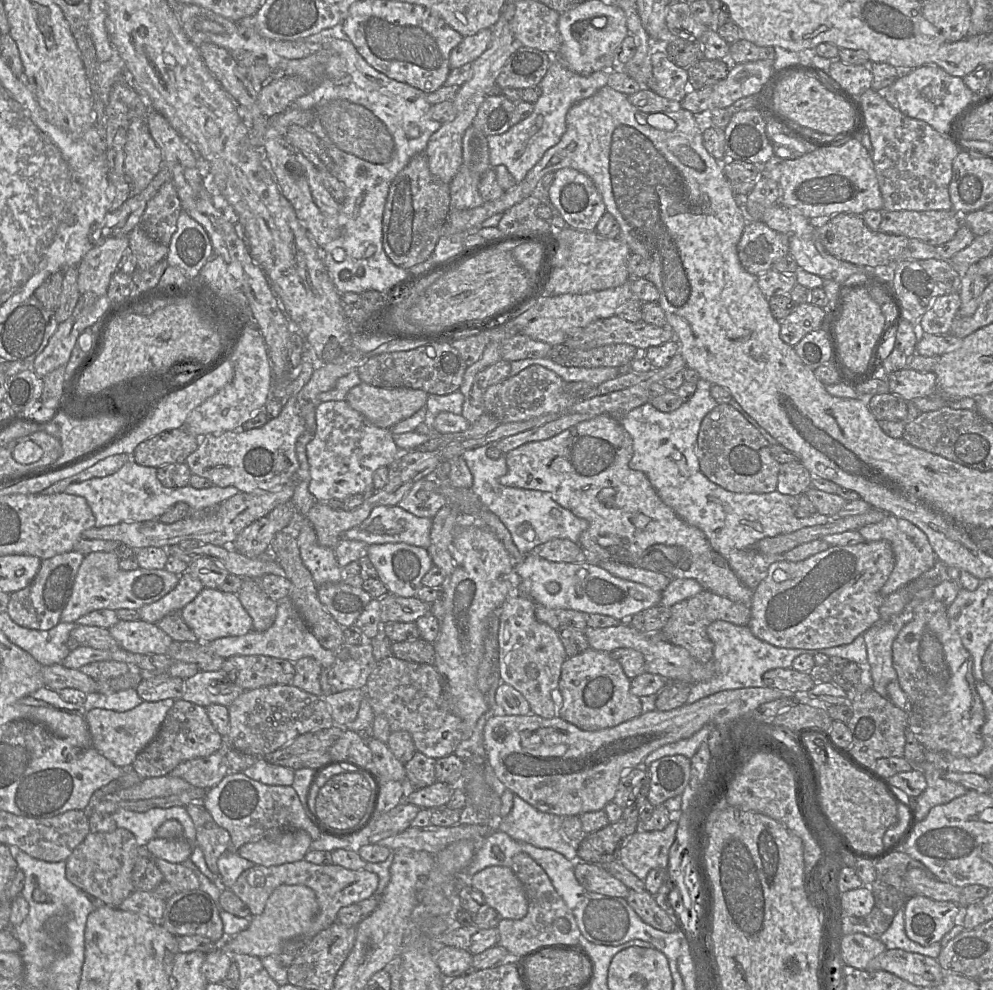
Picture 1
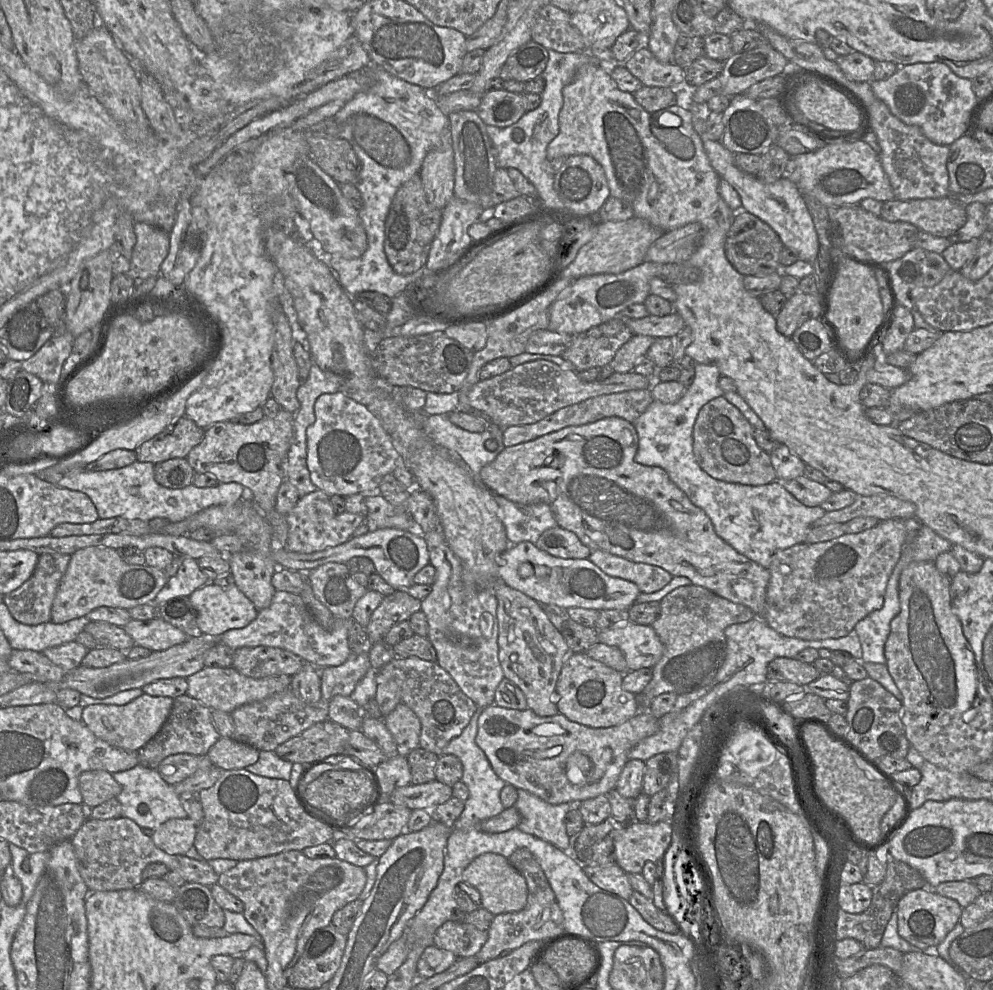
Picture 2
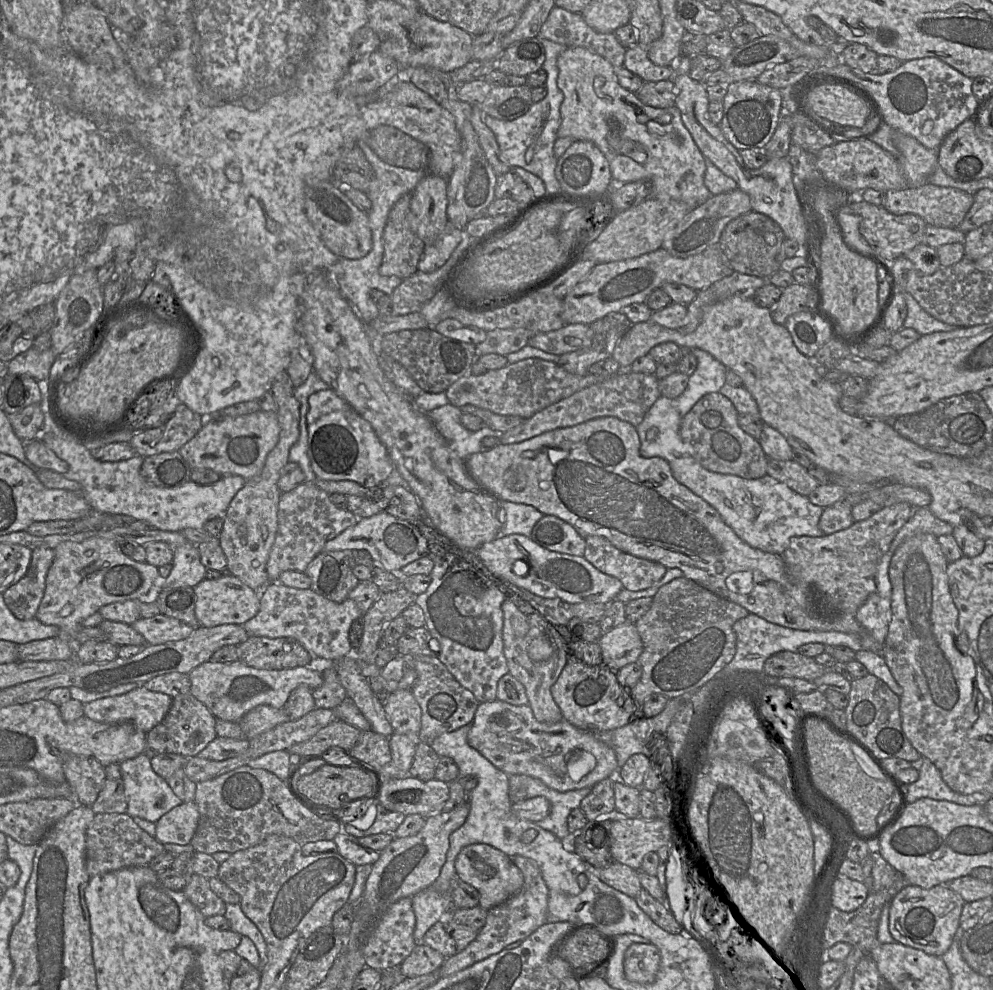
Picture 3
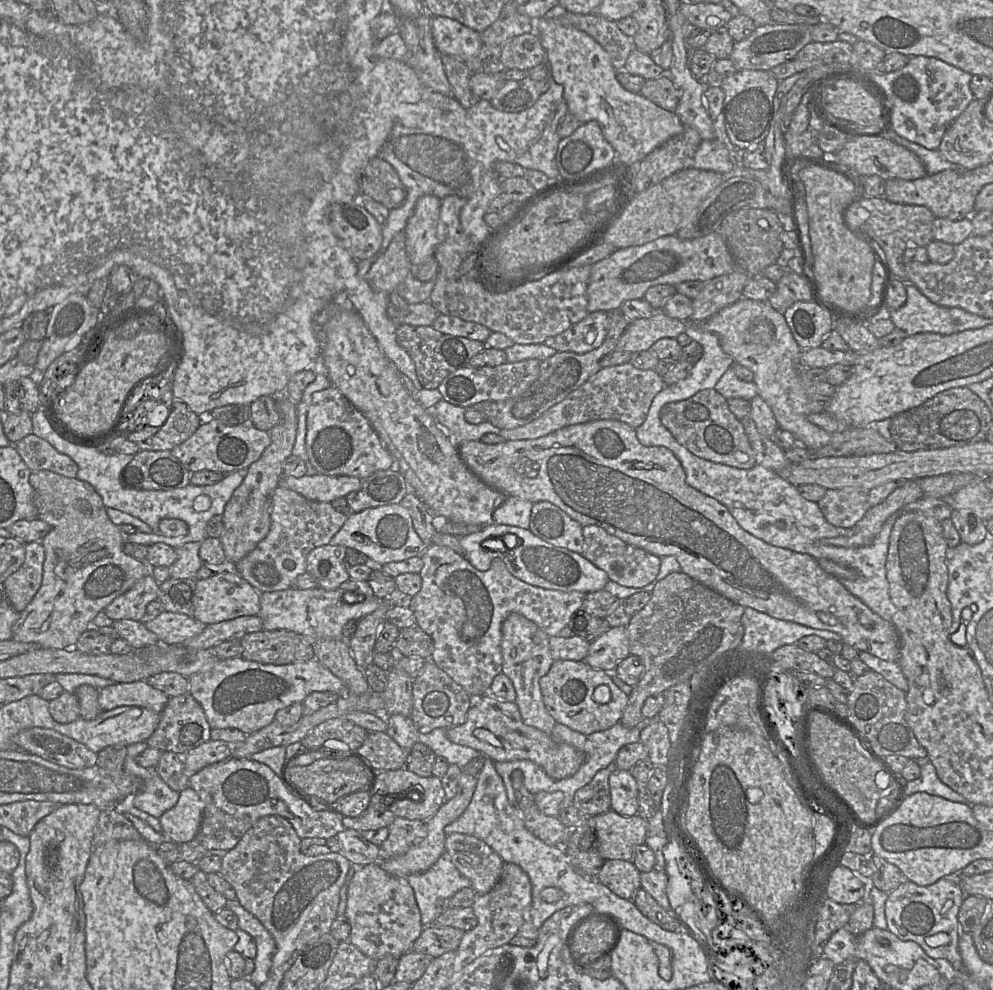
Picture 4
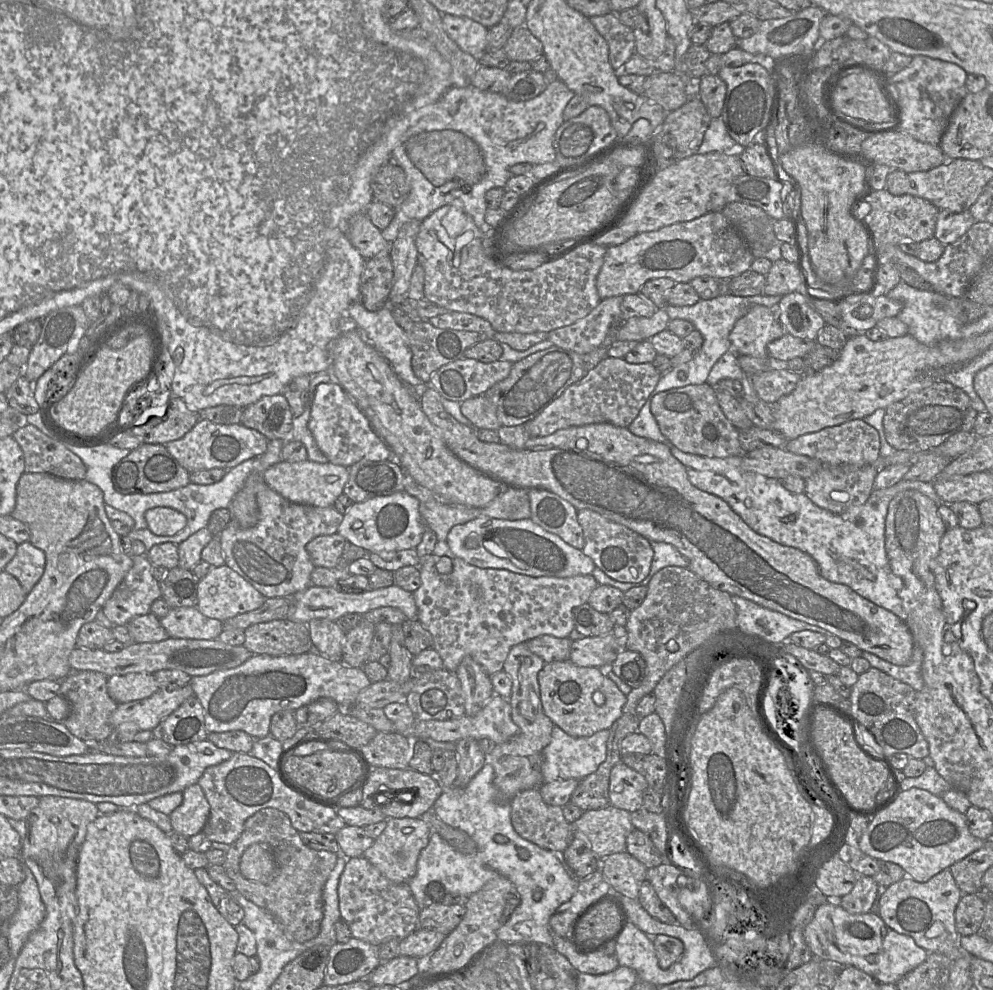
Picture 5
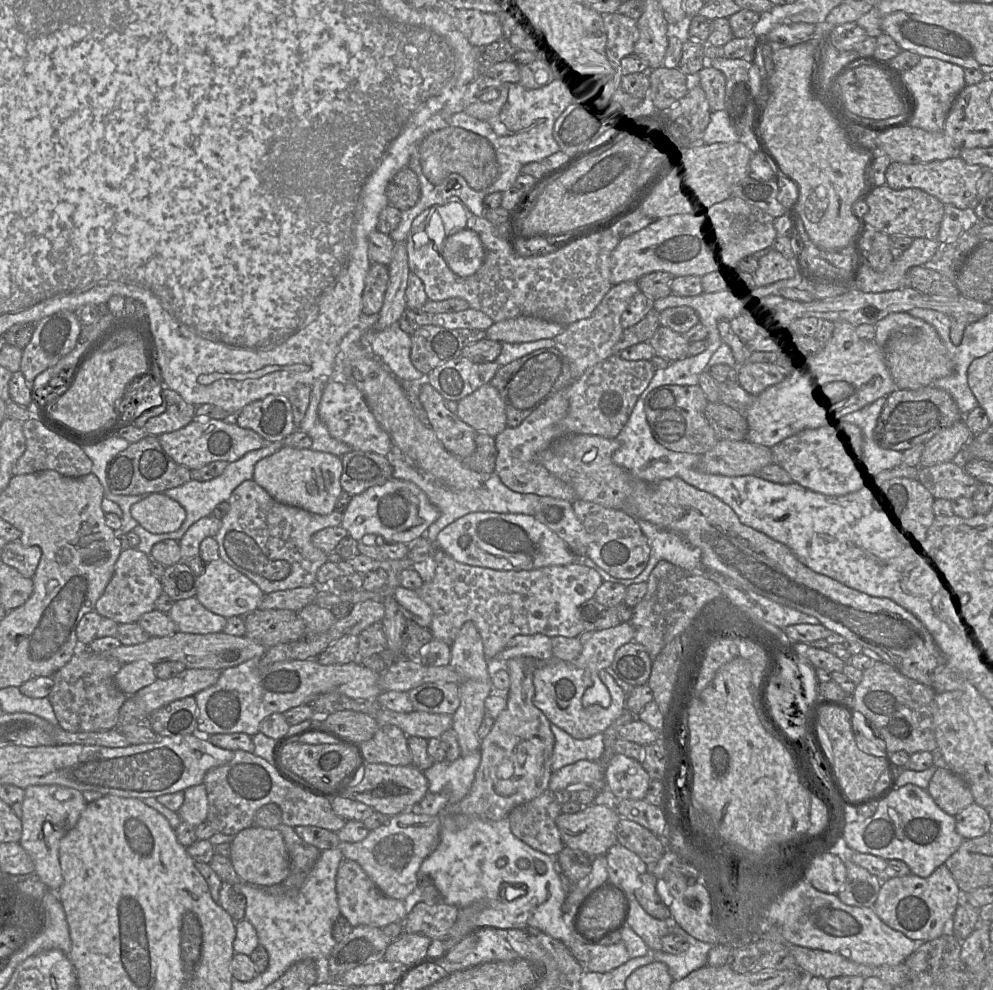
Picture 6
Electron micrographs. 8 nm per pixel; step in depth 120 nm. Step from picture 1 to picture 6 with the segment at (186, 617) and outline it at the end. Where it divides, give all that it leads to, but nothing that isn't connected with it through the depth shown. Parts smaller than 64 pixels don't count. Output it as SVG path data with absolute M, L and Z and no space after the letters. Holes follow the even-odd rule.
M219 558L207 563L205 571L198 576L195 597L209 611L228 619L233 616L245 617L258 609L264 593L248 577Z

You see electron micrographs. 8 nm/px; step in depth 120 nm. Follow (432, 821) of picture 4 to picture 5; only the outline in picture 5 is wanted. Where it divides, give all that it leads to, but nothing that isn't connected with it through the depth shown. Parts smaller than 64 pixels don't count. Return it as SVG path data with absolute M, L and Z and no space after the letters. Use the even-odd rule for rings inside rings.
M472 738L461 739L456 743L458 760L456 787L465 787L481 770L486 762L486 755L479 746L479 742Z

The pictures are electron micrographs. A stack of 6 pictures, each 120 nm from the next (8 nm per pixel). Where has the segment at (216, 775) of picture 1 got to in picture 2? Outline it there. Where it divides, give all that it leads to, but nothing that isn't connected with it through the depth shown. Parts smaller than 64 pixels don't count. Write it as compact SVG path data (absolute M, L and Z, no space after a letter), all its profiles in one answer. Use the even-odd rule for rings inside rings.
M180 753L166 757L156 770L165 783L174 786L193 775L197 770L206 770L212 765L206 755L196 756Z

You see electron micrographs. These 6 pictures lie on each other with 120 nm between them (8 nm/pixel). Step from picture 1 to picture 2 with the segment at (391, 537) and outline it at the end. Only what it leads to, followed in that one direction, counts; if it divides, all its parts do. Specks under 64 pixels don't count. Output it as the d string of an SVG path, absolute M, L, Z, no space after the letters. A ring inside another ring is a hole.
M378 492L368 494L365 503L367 506L365 523L369 531L397 528L422 535L420 526L404 508L394 507Z

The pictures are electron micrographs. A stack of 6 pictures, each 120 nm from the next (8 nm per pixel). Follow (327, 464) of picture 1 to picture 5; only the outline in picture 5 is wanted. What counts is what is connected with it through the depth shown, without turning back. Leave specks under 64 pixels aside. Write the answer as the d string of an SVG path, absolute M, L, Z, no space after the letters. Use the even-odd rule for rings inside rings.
M321 383L316 387L308 428L318 448L333 464L349 467L360 460L385 461L390 455L364 412L337 383Z

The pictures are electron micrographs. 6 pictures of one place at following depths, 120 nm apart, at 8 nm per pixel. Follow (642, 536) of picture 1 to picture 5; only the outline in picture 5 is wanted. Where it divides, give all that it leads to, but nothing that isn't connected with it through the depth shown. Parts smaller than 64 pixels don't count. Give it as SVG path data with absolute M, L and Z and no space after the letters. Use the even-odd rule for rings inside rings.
M428 385L427 389L419 399L420 406L423 412L426 414L431 423L439 430L441 436L450 449L450 451L458 457L463 462L467 463L469 466L480 471L481 473L495 478L508 486L522 488L526 490L530 489L544 489L548 490L564 500L568 501L573 505L576 510L589 509L595 511L610 521L619 523L634 532L642 535L649 541L665 542L673 545L683 556L685 556L689 561L688 568L694 572L698 577L709 583L714 588L727 592L731 596L739 596L748 600L755 602L756 604L768 608L773 611L780 612L786 616L806 622L814 626L818 626L827 630L828 632L838 636L843 641L848 641L856 645L862 651L870 652L876 656L882 658L883 660L890 662L892 664L903 666L909 663L912 657L912 653L915 647L913 636L909 630L905 621L900 619L897 615L891 611L882 608L870 600L860 596L849 586L831 582L825 579L819 572L818 566L813 558L807 553L790 546L785 546L779 544L772 539L758 534L753 529L751 529L741 517L735 513L731 507L720 497L710 494L708 492L699 490L693 486L687 476L685 466L679 462L671 453L670 449L663 443L646 439L643 437L636 436L632 434L628 428L618 427L609 423L596 423L588 424L584 426L574 426L566 429L561 429L553 434L544 437L533 437L530 438L522 449L512 449L509 446L499 443L487 443L480 441L477 436L477 428L468 427L460 422L458 422L452 415L450 415L442 404L442 397L440 394L431 386Z

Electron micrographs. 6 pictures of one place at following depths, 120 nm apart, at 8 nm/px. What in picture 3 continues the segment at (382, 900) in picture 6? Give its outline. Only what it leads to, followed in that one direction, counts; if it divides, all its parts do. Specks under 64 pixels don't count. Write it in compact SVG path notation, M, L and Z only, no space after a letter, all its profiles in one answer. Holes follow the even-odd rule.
M405 897L392 904L377 922L363 948L366 967L386 971L399 967L417 946L414 940L416 917L412 898Z

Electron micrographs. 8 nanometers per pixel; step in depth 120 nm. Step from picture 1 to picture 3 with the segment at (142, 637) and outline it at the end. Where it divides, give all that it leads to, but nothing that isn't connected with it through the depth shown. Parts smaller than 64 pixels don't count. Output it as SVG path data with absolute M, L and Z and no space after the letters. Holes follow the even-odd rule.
M161 613L151 618L140 617L131 626L144 637L147 645L183 640L194 630L189 625Z

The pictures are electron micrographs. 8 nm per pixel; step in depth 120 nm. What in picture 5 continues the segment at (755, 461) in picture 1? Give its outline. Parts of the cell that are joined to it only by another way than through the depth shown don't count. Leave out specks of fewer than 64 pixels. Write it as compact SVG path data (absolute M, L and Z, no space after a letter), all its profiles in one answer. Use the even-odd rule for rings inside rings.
M708 383L672 388L658 393L651 412L661 433L679 450L709 458L727 458L745 454L739 441L739 430L723 413L715 390Z

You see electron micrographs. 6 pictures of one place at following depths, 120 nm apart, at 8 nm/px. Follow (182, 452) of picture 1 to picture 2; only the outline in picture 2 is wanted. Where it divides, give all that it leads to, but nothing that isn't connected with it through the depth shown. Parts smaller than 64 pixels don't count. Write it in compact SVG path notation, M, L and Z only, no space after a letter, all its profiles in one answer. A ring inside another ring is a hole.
M184 415L175 424L168 425L162 432L138 445L134 450L136 459L156 464L172 458L186 458L191 449L202 441L204 431Z

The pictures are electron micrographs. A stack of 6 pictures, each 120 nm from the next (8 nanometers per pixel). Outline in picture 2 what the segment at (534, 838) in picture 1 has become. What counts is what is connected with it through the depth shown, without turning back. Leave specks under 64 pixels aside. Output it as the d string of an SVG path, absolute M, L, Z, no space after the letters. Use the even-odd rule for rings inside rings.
M517 789L518 799L515 807L520 813L521 820L518 828L541 840L544 840L561 850L567 850L573 845L573 839L567 834L565 816L574 803L550 804L536 795Z

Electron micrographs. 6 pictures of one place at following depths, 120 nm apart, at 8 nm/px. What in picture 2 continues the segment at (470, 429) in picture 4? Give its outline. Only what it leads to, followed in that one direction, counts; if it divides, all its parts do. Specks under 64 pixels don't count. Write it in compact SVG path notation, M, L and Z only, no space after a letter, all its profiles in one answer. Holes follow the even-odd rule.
M449 413L427 415L427 430L431 430L433 442L458 453L466 463L469 471L475 476L478 476L481 469L485 465L491 463L505 448L504 445L498 445L497 449L493 451L486 450L484 446L485 441L488 439L494 439L488 428L480 433L469 432L454 425L449 420Z

